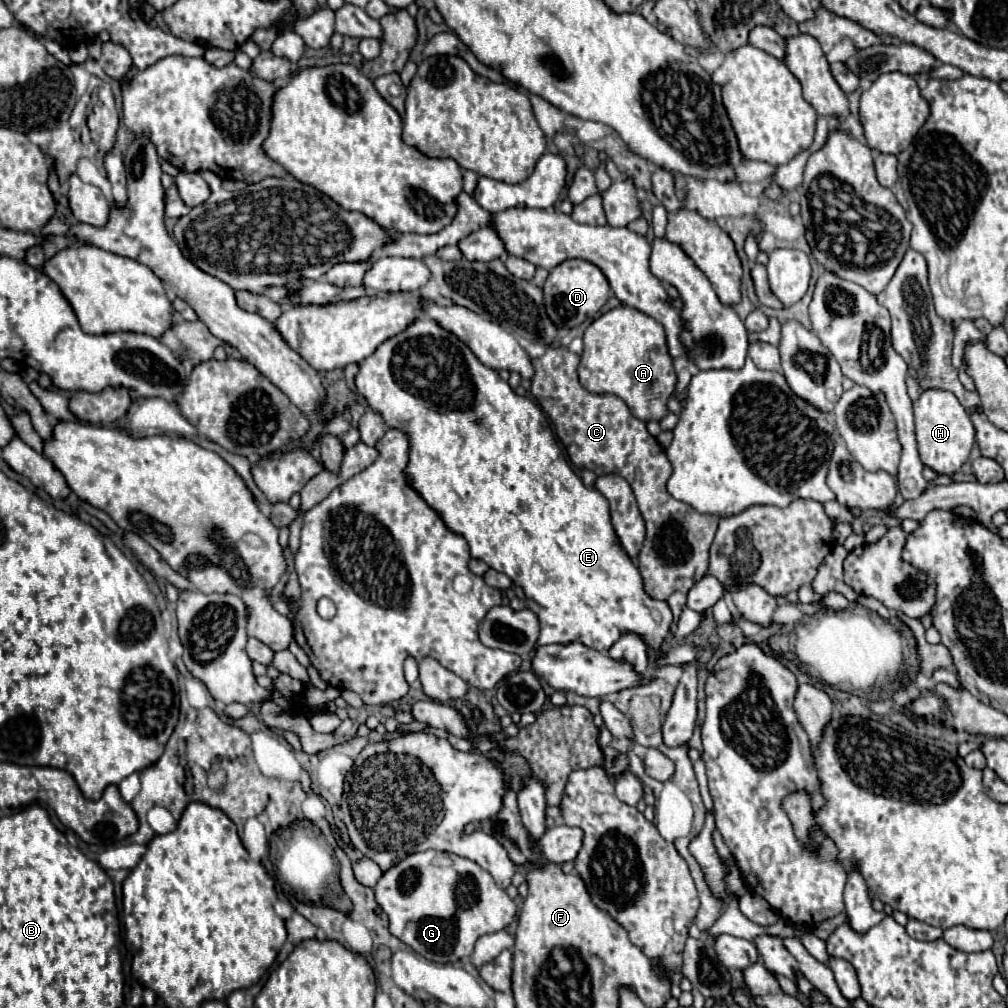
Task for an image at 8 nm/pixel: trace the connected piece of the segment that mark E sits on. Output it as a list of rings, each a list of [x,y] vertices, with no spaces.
[[[426,315],[414,319],[414,323],[410,323],[408,329],[404,329],[402,333],[384,341],[384,347],[378,347],[370,357],[366,357],[360,363],[360,369],[354,377],[354,385],[356,385],[358,393],[368,401],[370,409],[376,411],[390,429],[402,431],[402,435],[408,439],[410,451],[408,451],[408,465],[404,469],[408,485],[440,515],[440,519],[452,533],[462,535],[468,541],[472,559],[480,559],[488,567],[492,567],[500,573],[506,573],[512,579],[512,583],[516,583],[518,587],[524,589],[526,603],[530,601],[530,609],[540,617],[540,639],[537,641],[537,646],[550,645],[550,643],[558,643],[558,645],[582,643],[596,651],[604,651],[604,649],[610,649],[624,635],[624,631],[640,631],[640,636],[646,641],[648,647],[651,647],[648,648],[649,650],[660,650],[664,637],[670,633],[670,623],[672,623],[672,613],[670,613],[668,603],[650,599],[644,593],[644,585],[642,585],[638,567],[616,543],[606,497],[602,493],[598,493],[594,487],[586,487],[580,481],[580,477],[570,469],[570,465],[566,463],[566,459],[562,455],[562,449],[558,447],[558,443],[554,439],[554,433],[550,429],[546,415],[540,411],[540,407],[532,399],[516,395],[512,391],[512,387],[508,385],[508,381],[504,381],[498,375],[498,371],[482,365],[478,361],[478,357],[456,335],[442,329],[440,325],[436,325],[436,321],[432,321]]]

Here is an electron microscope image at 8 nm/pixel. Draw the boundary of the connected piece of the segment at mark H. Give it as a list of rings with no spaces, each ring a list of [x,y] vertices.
[[[940,389],[924,391],[912,403],[912,407],[914,407],[920,461],[940,475],[954,475],[968,461],[974,445],[974,427],[968,413],[952,393]]]

